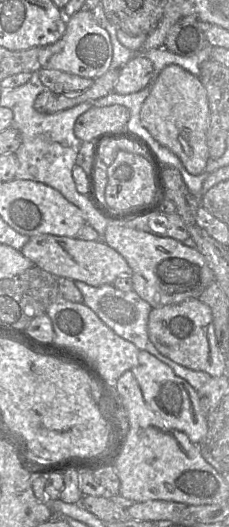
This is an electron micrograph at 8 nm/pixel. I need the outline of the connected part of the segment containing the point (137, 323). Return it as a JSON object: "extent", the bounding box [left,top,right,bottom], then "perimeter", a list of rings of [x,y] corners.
{"extent":[74,281,212,391],"perimeter":[[[74,281],[83,295],[83,303],[93,310],[96,315],[118,336],[133,343],[139,350],[147,351],[161,362],[168,365],[174,373],[185,379],[196,391],[206,384],[212,377],[203,371],[195,371],[183,367],[162,355],[149,339],[148,320],[152,306],[143,300],[134,290],[124,292],[116,289],[112,284],[91,286],[82,281]]]}

